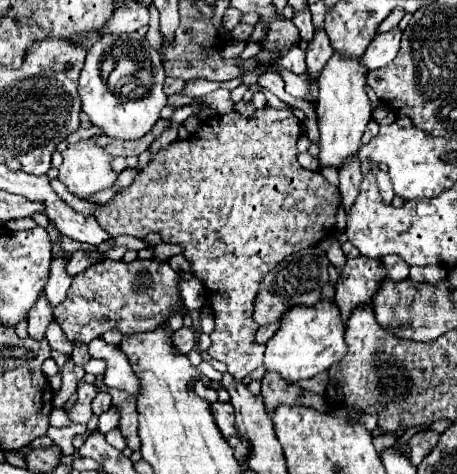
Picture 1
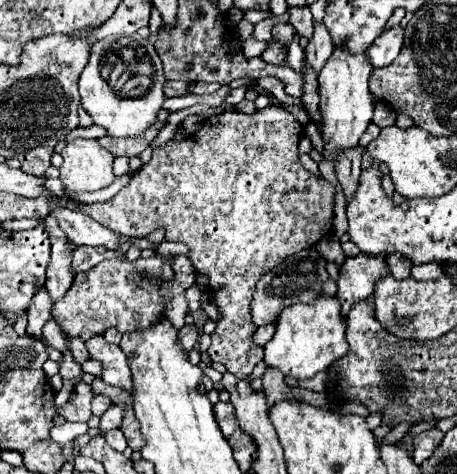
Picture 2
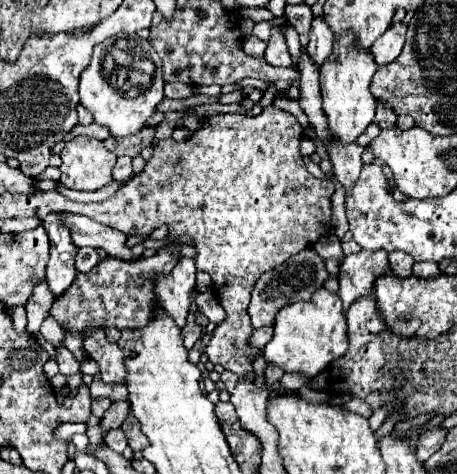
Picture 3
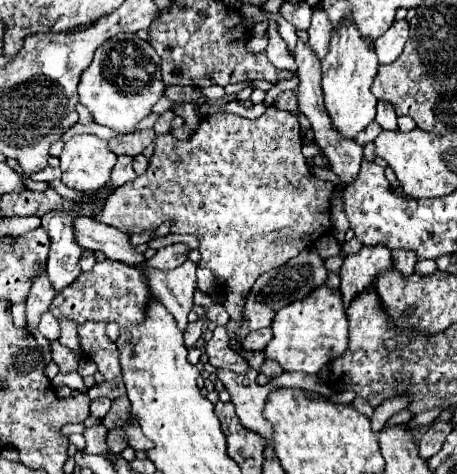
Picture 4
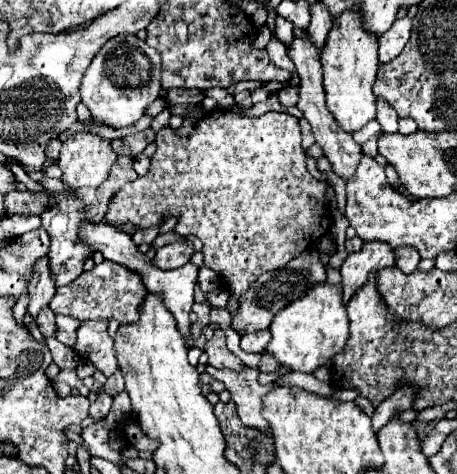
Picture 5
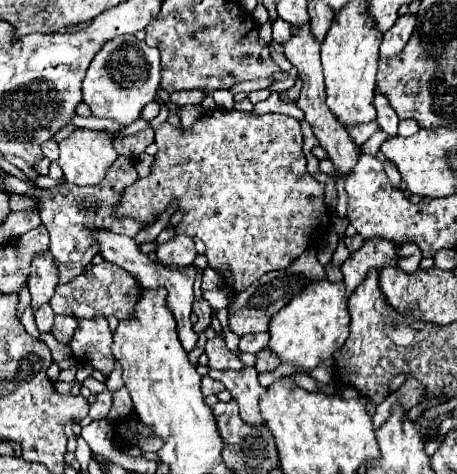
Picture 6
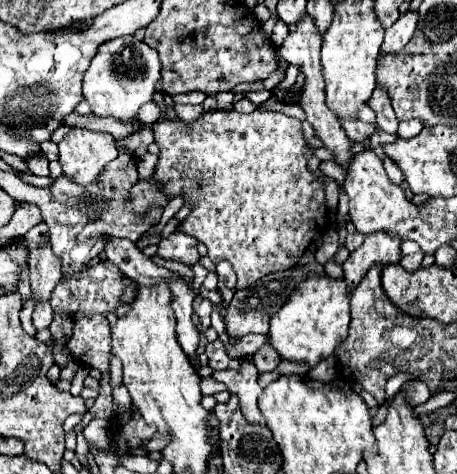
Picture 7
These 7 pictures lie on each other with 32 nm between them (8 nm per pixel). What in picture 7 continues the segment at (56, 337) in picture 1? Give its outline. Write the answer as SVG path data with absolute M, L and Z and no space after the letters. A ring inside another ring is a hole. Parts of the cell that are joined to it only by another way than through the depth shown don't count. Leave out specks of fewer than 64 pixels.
M36 304L34 316L32 316L36 330L48 330L52 324L52 316L54 316L54 312L52 312L50 304Z

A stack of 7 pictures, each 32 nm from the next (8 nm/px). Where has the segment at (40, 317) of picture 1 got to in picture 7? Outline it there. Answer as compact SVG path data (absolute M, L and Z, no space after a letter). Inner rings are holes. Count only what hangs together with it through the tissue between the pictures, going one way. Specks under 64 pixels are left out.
M48 246L32 252L28 266L30 266L32 300L48 302L54 286L60 282L60 260L56 260L56 254L50 252L50 246Z

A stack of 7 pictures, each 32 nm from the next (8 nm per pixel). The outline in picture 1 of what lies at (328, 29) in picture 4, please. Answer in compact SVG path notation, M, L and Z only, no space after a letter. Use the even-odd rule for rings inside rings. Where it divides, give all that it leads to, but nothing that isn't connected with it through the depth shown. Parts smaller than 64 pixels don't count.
M316 30L312 44L308 44L306 50L306 74L312 76L312 80L318 80L318 76L322 74L324 66L328 64L328 60L332 58L332 46L330 40L326 36L324 30Z

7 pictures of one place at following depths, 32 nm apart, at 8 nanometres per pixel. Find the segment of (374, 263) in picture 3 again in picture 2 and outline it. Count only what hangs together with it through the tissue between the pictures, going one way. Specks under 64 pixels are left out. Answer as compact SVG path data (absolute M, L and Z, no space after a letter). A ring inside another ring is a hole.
M358 254L354 258L346 258L346 262L340 268L336 292L336 298L342 304L342 316L346 318L354 304L370 300L376 282L384 276L388 276L388 266L384 264L384 256Z

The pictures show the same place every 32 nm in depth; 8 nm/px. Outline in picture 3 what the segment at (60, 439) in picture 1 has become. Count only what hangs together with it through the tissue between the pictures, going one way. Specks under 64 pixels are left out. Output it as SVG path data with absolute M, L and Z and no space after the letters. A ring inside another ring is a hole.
M64 423L54 431L54 436L66 443L71 442L71 438L75 434L84 434L87 430L85 423Z

